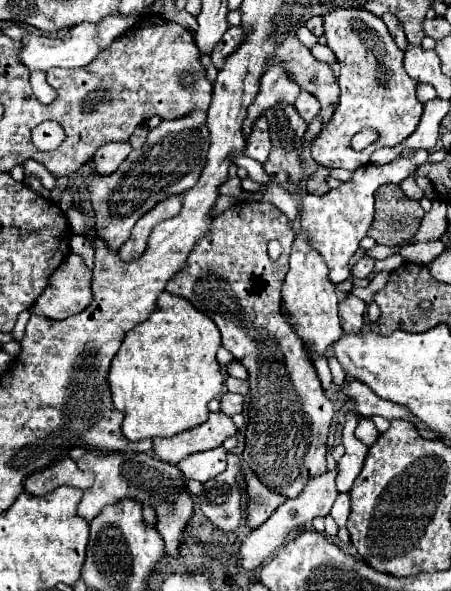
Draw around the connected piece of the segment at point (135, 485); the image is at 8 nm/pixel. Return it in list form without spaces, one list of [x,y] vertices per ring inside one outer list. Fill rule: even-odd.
[[[86,451],[82,459],[76,461],[80,469],[88,469],[94,473],[94,485],[84,491],[84,497],[78,505],[78,511],[84,519],[94,519],[102,507],[114,505],[120,499],[132,497],[140,499],[142,503],[150,503],[156,509],[158,523],[156,529],[166,543],[166,551],[170,555],[178,555],[178,545],[186,527],[186,521],[192,515],[192,499],[188,495],[184,477],[176,465],[168,465],[164,461],[154,459],[148,453],[100,453],[100,451]]]

